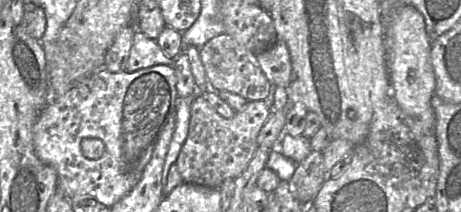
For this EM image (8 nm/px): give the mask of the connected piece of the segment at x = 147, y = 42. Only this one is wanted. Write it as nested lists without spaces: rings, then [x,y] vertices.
[[[136,30],[126,71],[135,72],[157,65],[173,66],[173,60],[162,51],[156,40]]]

